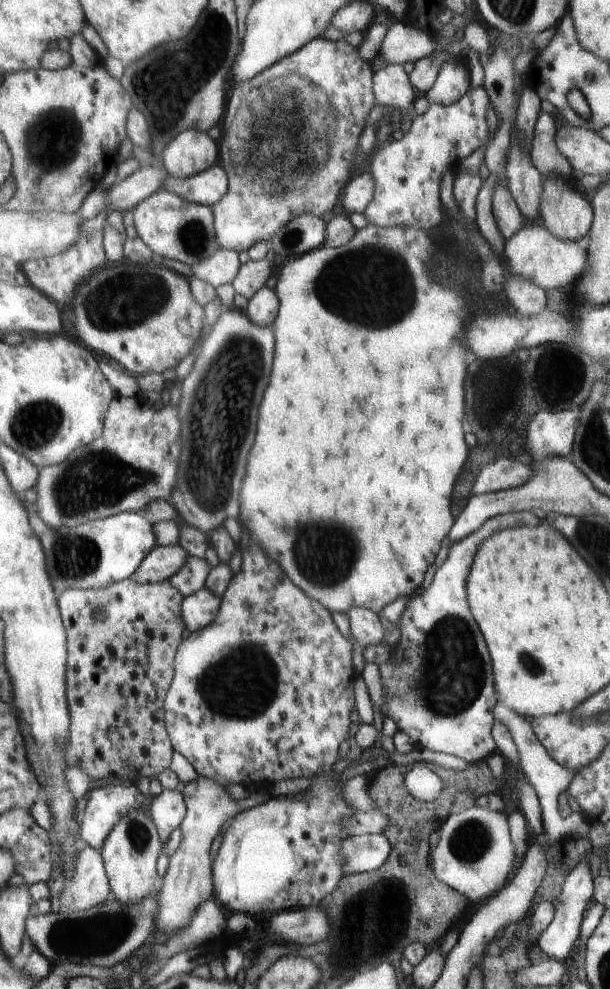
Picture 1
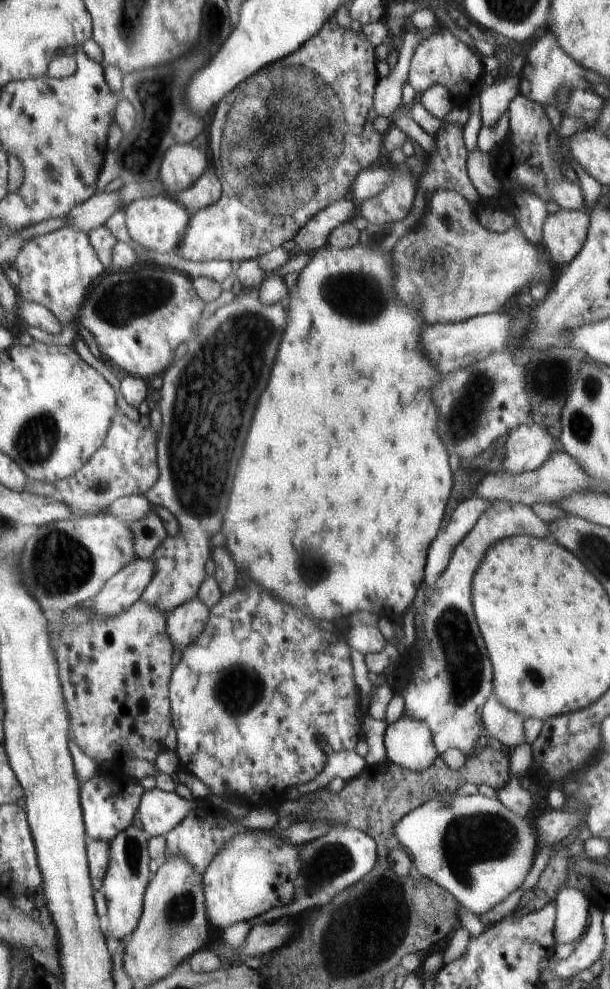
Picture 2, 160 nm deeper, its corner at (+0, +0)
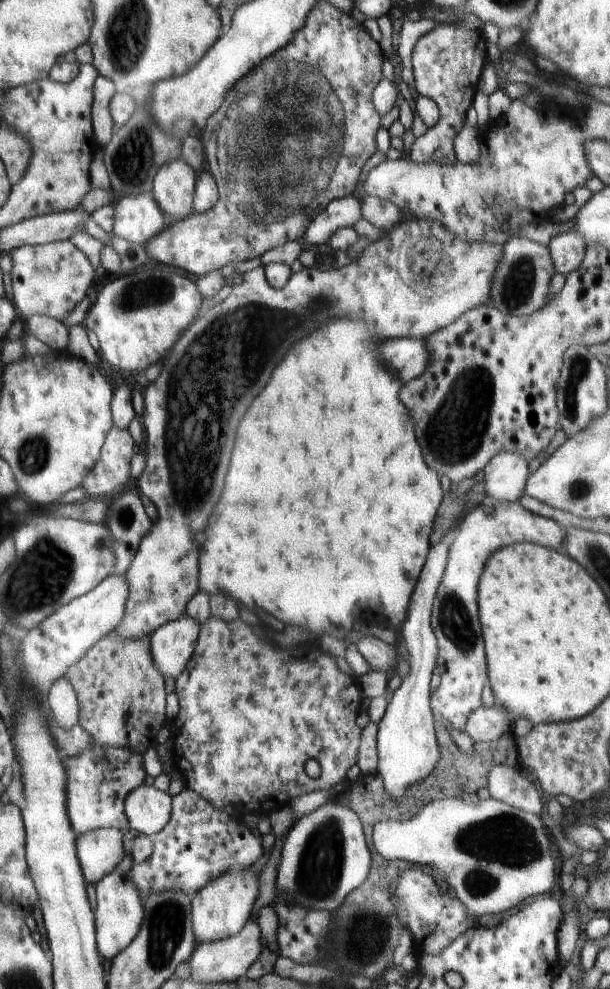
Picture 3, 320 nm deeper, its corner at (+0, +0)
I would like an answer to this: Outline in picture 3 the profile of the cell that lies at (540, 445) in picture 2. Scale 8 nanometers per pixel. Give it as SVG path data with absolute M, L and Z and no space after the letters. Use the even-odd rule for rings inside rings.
M502 453L491 458L490 464L484 468L484 486L486 496L498 502L518 501L526 493L524 485L529 477L528 462L517 453Z

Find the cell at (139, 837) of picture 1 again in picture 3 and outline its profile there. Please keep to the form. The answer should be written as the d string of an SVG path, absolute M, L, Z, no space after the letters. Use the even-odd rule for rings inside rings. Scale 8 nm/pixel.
M125 854L123 861L102 881L95 885L96 889L96 934L98 950L104 958L112 960L122 953L135 940L142 928L145 918L144 906L140 890L131 881L131 870L134 868L133 854Z

